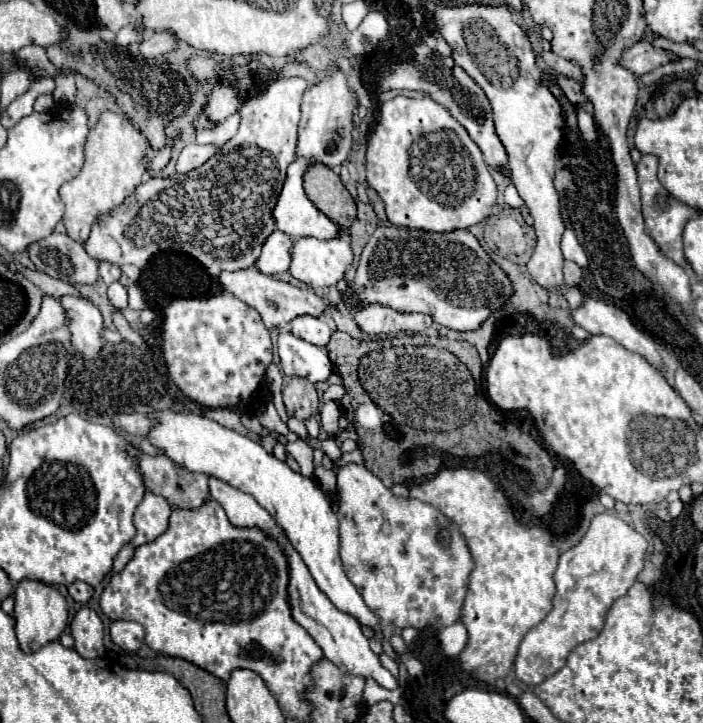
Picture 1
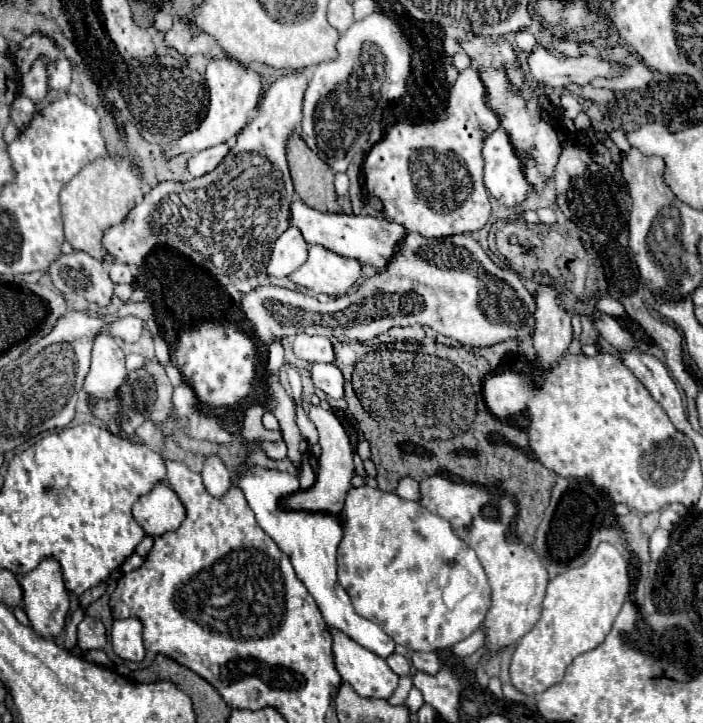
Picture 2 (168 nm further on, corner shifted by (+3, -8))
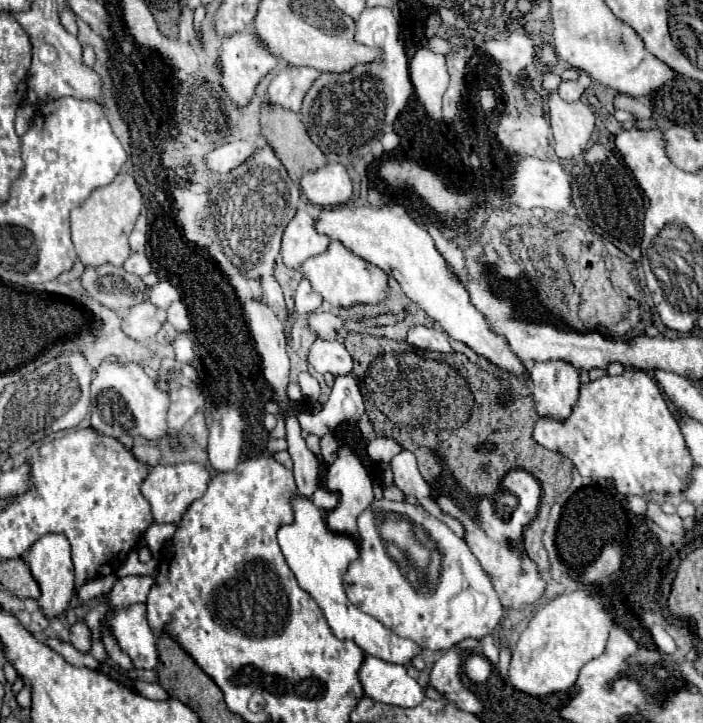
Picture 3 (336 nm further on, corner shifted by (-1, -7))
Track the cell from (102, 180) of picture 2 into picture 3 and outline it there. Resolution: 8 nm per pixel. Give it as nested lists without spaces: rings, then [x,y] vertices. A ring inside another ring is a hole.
[[[117,175],[109,185],[97,187],[79,207],[71,211],[71,239],[77,257],[83,265],[99,267],[101,263],[113,263],[121,267],[131,255],[127,237],[141,213],[143,197],[131,175]]]

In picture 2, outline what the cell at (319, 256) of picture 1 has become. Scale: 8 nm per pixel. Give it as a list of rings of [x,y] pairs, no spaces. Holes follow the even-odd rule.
[[[315,244],[309,248],[309,260],[289,278],[313,292],[343,296],[361,278],[361,264]]]

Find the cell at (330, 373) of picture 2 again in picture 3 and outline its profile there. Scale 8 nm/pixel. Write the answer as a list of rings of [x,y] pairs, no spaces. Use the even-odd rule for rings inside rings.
[[[349,373],[335,377],[323,411],[317,415],[299,413],[299,423],[307,433],[323,437],[325,433],[333,433],[341,421],[357,421],[359,417],[365,417],[363,397],[353,373]]]

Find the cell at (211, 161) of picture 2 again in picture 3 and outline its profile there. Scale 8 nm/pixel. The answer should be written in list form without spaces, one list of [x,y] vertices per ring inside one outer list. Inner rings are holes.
[[[231,141],[231,143],[223,143],[215,149],[211,149],[205,155],[205,163],[209,171],[215,173],[229,173],[233,167],[241,165],[251,153],[255,151],[255,145],[247,143],[247,141]]]

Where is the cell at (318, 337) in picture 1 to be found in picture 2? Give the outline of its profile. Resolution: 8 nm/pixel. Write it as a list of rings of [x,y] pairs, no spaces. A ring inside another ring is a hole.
[[[299,334],[295,338],[295,354],[297,358],[305,360],[305,362],[325,362],[331,364],[335,362],[335,354],[333,354],[333,344],[329,338],[323,336],[307,336],[307,334]]]

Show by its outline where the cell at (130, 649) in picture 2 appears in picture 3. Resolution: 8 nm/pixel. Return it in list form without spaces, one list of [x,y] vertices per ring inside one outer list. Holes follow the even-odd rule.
[[[143,603],[113,611],[109,627],[137,669],[153,669],[157,665],[155,635],[147,625],[147,609]]]

